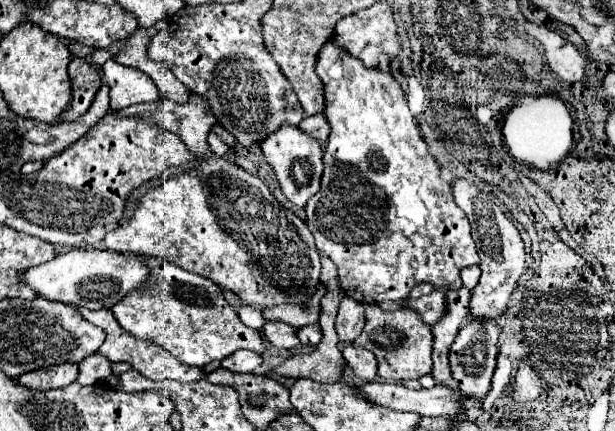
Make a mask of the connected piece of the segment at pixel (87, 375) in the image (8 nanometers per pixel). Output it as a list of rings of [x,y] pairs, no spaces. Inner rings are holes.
[[[95,354],[95,356],[87,356],[79,364],[77,382],[83,386],[89,386],[89,384],[97,384],[97,382],[107,380],[109,376],[111,376],[111,362],[105,356]]]

